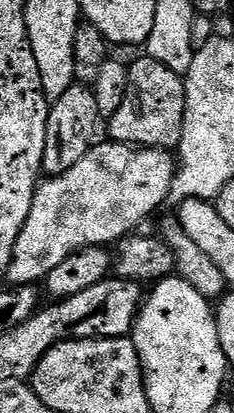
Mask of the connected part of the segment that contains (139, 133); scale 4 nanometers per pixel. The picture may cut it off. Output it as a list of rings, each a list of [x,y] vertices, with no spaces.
[[[144,54],[141,60],[128,64],[128,85],[122,106],[107,121],[106,132],[117,144],[131,144],[137,148],[179,149],[182,126],[186,114],[184,76],[167,69],[154,57]]]

